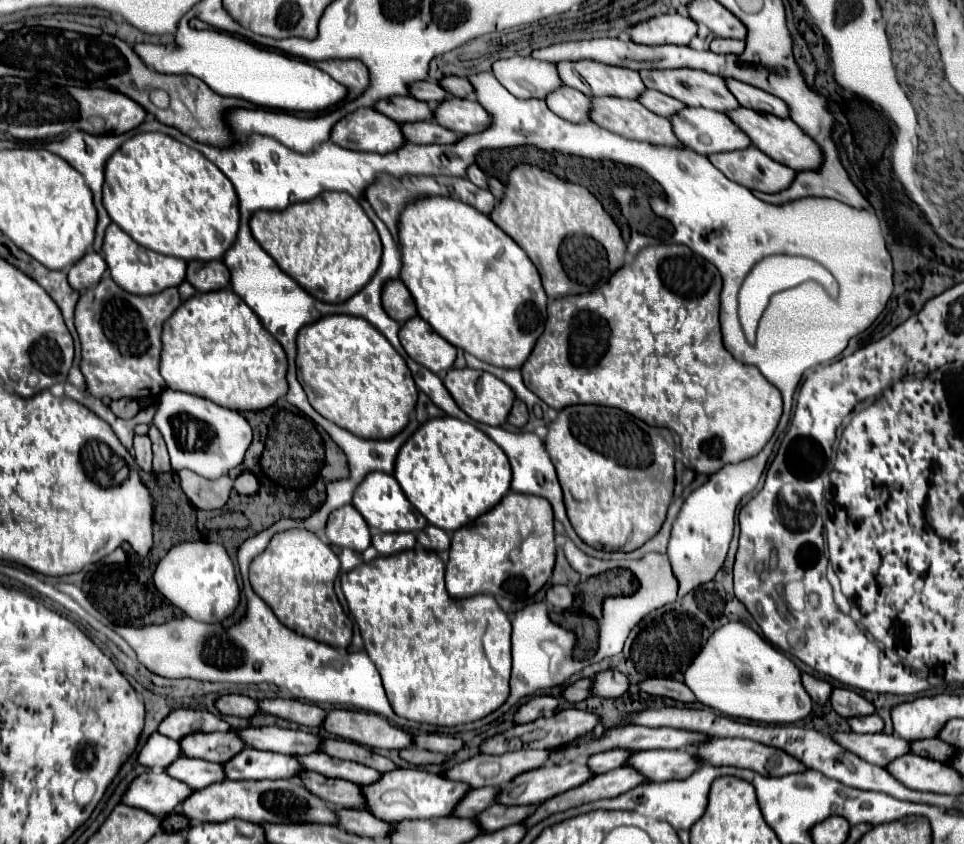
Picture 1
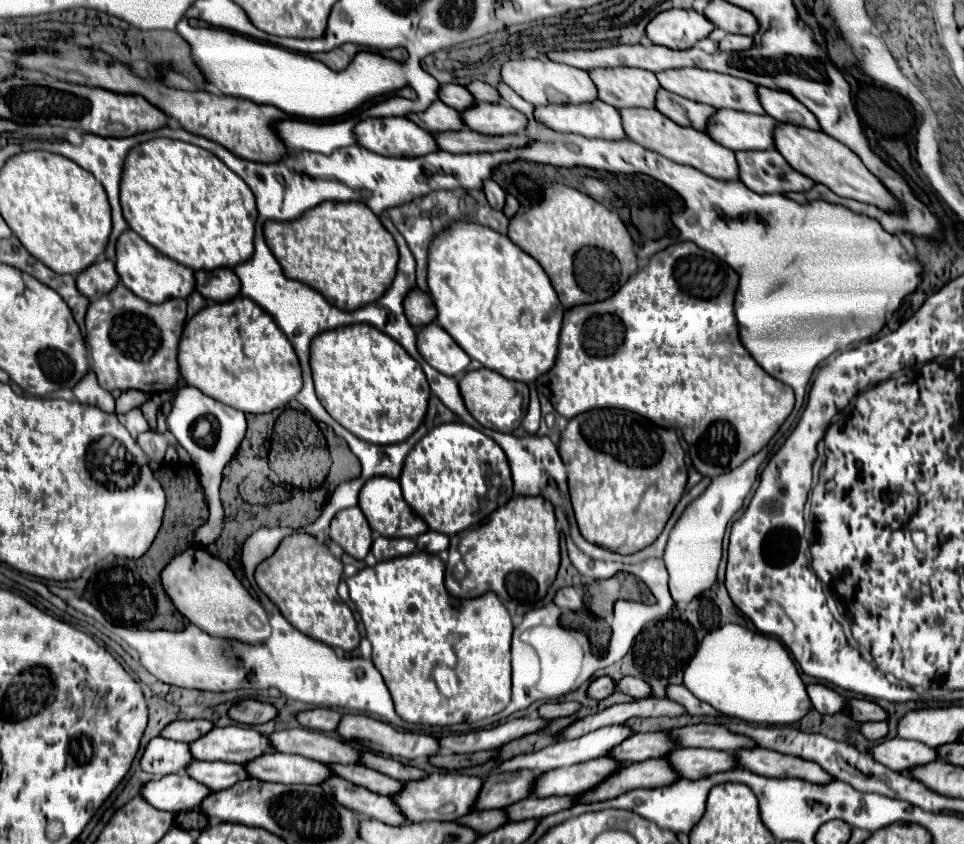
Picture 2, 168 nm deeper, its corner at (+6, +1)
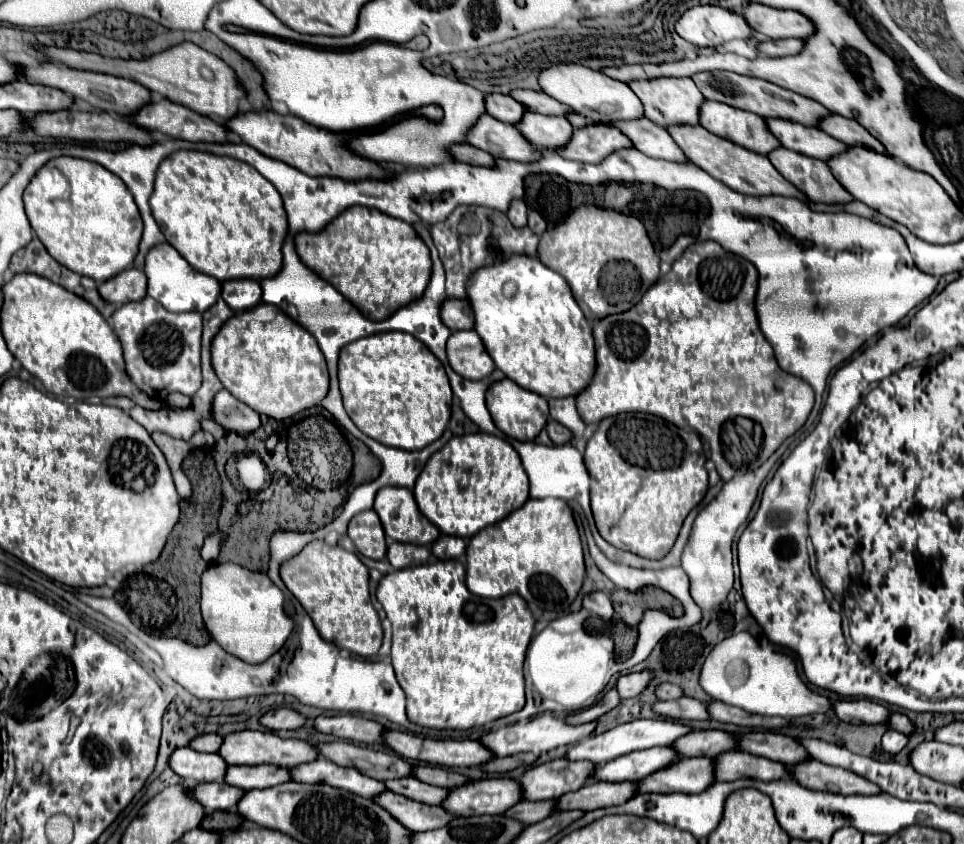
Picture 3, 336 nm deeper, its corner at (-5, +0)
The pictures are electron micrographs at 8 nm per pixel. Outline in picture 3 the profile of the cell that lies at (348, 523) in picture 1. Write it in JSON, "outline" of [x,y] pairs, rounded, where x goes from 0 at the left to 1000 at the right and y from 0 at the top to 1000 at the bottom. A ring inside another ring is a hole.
{"outline":[[[379,604],[379,607],[370,609],[362,618],[360,633],[377,659],[381,659],[385,664],[395,664],[399,659],[399,652],[401,652],[399,630],[395,628],[393,611],[387,604]]]}

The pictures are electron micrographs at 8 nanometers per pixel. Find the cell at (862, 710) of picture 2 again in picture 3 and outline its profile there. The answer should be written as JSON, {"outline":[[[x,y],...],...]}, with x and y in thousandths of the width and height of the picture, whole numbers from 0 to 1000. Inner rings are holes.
{"outline":[[[928,844],[928,846],[922,848],[922,860],[928,863],[928,865],[933,865],[933,867],[937,867],[937,870],[945,870],[947,867],[945,853],[939,846],[933,846],[933,844]]]}

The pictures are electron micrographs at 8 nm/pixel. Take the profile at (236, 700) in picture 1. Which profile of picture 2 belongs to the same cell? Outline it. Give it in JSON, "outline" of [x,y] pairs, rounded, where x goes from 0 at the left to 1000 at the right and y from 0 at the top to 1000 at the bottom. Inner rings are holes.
{"outline":[[[255,828],[247,835],[243,835],[239,840],[239,852],[243,852],[245,857],[255,857],[255,859],[270,859],[270,857],[278,857],[282,854],[288,842],[284,835],[280,833],[272,833],[266,828]]]}

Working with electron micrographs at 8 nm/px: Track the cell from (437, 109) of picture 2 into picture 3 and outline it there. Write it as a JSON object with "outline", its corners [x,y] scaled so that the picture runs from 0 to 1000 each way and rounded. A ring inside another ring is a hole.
{"outline":[[[507,135],[495,140],[495,145],[484,156],[484,171],[507,180],[509,185],[526,187],[526,190],[557,190],[561,182],[549,171],[543,161],[538,161],[536,152],[530,147],[522,147]]]}

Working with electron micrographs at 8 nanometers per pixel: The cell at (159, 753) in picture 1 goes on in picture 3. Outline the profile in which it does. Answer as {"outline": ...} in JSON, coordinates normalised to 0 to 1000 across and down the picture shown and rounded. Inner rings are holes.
{"outline":[[[196,884],[182,886],[175,896],[175,910],[192,927],[227,927],[235,905],[227,893],[209,893]]]}

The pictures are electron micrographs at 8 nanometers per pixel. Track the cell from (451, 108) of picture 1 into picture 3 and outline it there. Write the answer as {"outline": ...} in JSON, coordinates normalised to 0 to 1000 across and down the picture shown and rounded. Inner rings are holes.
{"outline":[[[545,130],[543,140],[534,147],[538,159],[551,171],[572,178],[584,173],[592,164],[592,147],[584,137],[567,137],[567,135],[555,135]]]}

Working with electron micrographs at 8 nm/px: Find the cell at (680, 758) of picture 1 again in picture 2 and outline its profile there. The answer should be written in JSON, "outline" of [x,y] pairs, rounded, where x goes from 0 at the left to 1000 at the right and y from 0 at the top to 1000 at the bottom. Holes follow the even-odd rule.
{"outline":[[[705,885],[693,895],[697,909],[710,923],[728,923],[747,914],[766,909],[766,899],[759,892],[743,887],[712,887]]]}

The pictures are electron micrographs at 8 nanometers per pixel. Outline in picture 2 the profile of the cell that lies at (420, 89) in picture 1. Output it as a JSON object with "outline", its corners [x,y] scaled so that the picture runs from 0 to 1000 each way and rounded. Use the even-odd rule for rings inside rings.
{"outline":[[[459,101],[456,117],[475,132],[483,132],[485,127],[490,127],[494,122],[490,110],[485,110],[483,103],[479,103],[479,101]]]}

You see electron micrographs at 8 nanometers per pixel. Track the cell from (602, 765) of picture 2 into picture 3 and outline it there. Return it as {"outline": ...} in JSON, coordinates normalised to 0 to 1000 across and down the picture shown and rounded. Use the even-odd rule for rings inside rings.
{"outline":[[[675,886],[655,891],[650,896],[642,896],[615,915],[617,927],[659,927],[684,910],[690,910],[702,896],[694,886]]]}

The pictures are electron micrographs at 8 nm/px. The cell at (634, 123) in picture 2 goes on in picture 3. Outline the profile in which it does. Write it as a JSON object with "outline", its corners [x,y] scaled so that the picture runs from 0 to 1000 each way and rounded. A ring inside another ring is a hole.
{"outline":[[[694,147],[694,149],[690,149],[690,154],[700,166],[700,171],[706,175],[706,180],[713,185],[715,192],[729,199],[731,204],[735,204],[740,211],[754,218],[756,223],[760,223],[769,230],[777,230],[777,232],[808,230],[808,232],[825,232],[825,235],[835,237],[835,232],[829,225],[825,225],[821,218],[816,218],[816,213],[812,213],[812,209],[800,197],[796,185],[779,180],[771,173],[765,173],[758,166],[742,161],[742,159],[738,159],[735,154],[731,154],[727,149]]]}

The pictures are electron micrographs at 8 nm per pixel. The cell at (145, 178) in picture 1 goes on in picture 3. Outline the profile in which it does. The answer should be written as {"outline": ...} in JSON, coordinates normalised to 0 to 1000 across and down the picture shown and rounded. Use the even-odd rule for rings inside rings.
{"outline":[[[206,178],[179,180],[163,199],[155,244],[171,284],[211,325],[229,334],[240,329],[271,332],[285,327],[291,318],[291,289],[298,277],[298,254],[294,251],[291,232],[279,213],[254,192]]]}

